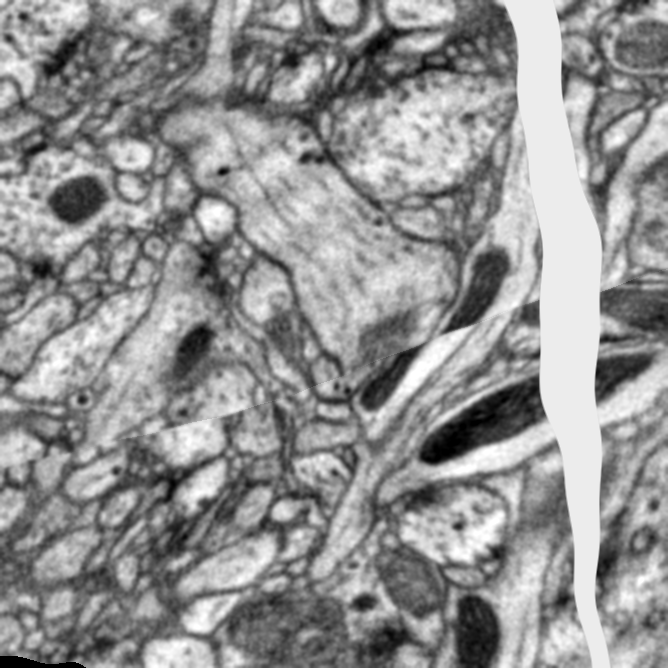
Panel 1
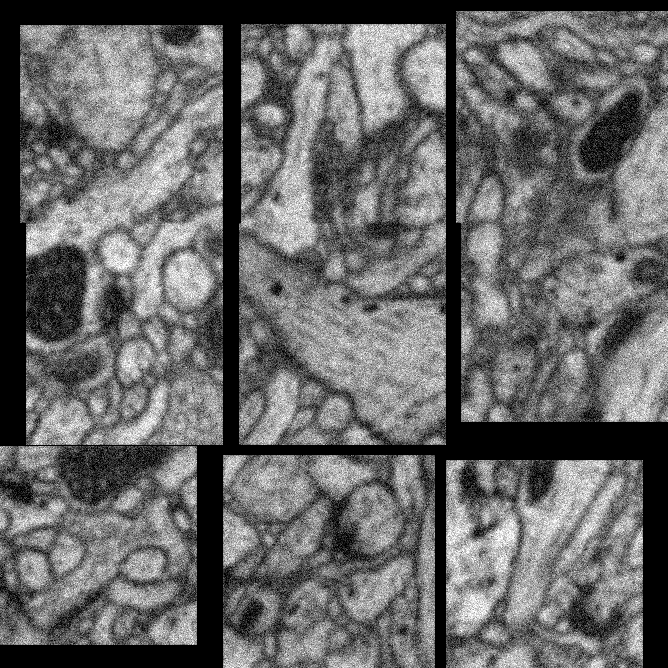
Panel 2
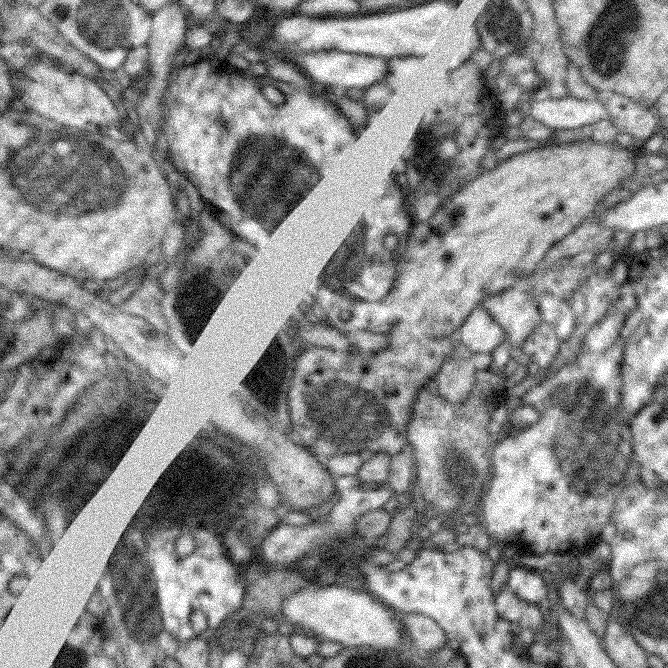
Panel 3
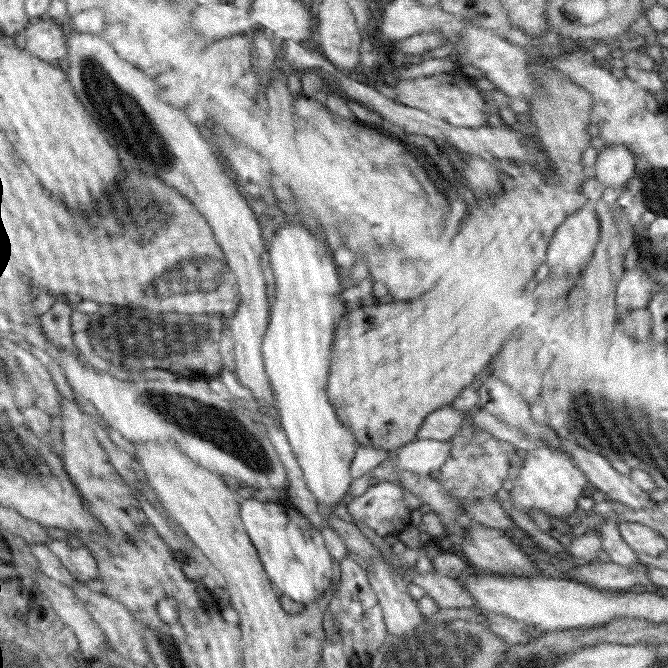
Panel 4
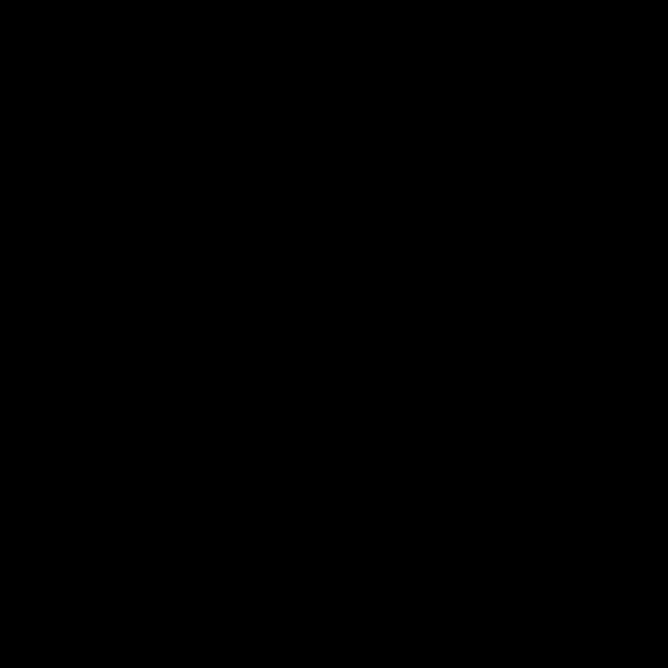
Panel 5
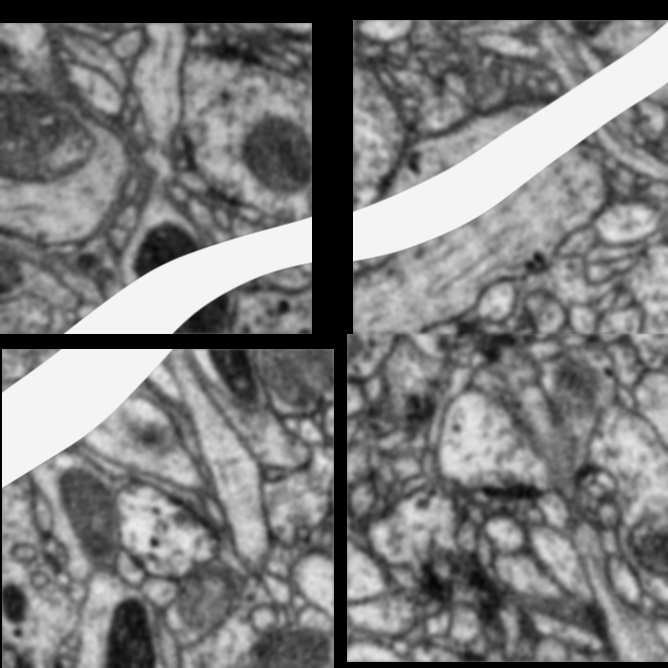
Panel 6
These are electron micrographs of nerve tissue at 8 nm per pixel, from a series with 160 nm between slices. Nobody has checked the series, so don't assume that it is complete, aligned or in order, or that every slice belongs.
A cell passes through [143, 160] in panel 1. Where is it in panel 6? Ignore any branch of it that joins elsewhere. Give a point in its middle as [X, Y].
[621, 224]

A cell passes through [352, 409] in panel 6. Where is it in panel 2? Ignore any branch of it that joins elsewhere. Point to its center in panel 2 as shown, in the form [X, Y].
[333, 412]

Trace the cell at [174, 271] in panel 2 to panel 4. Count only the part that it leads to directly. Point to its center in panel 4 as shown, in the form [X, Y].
[571, 247]

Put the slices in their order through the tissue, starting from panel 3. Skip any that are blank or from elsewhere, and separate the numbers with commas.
3, 6, 1, 4, 2

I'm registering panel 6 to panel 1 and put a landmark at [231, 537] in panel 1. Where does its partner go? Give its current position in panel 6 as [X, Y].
[381, 555]

